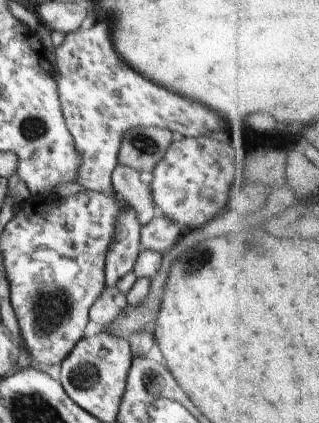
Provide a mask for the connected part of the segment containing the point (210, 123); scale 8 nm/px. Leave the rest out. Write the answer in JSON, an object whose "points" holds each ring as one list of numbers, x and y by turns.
{"points":[[100,16,88,28,64,35,62,42,54,48,54,68,63,121,81,158,74,182,86,190,99,190,108,195,113,192,110,172,117,163,121,136,129,128,156,127,178,132,182,137,212,137,212,132,226,128,226,124,220,124,217,112,156,83,150,83,129,67,113,46,108,20]]}

